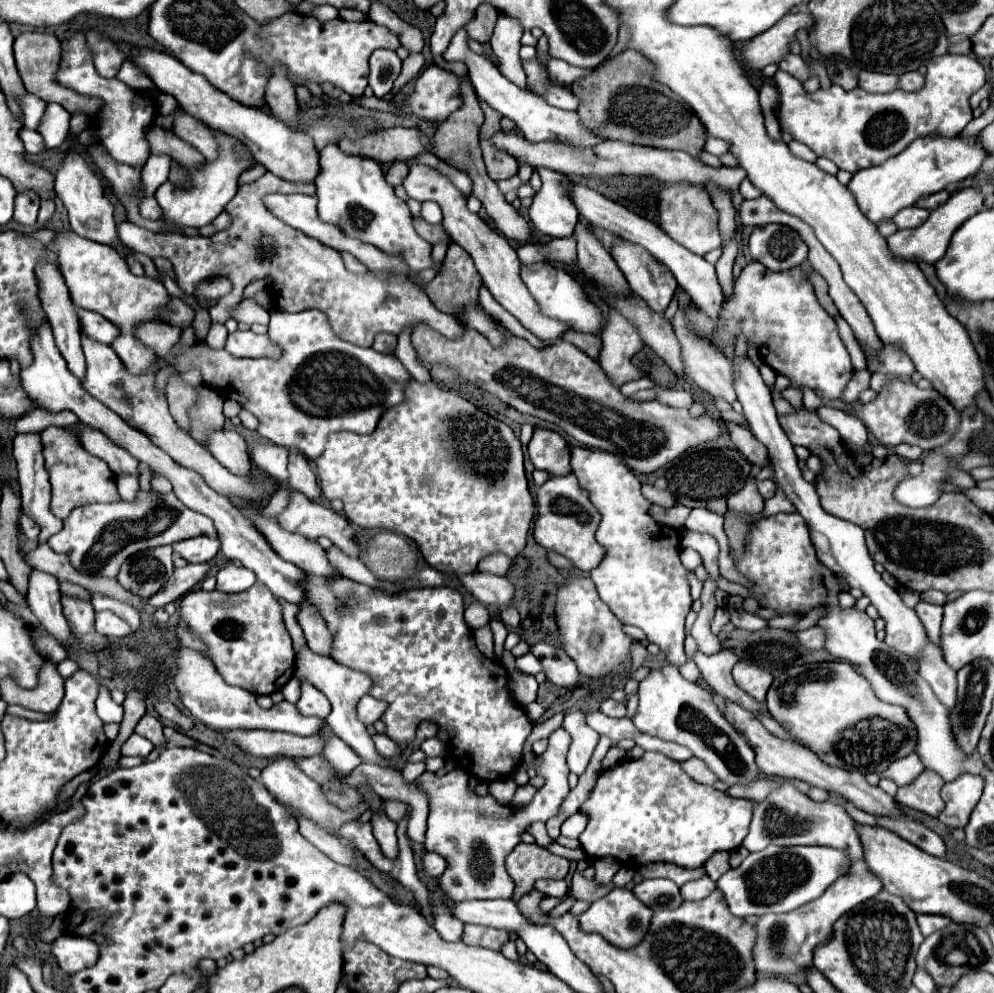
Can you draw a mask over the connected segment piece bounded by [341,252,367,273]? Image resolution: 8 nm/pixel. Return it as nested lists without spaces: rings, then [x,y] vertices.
[[[341,252],[342,259],[344,261],[345,267],[355,273],[366,271],[366,267],[360,263],[354,256],[347,252]]]

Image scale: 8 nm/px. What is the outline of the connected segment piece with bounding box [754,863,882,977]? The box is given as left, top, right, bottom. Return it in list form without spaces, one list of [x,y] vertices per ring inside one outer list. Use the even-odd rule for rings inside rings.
[[[854,863],[852,873],[838,877],[818,899],[790,913],[766,913],[764,917],[758,917],[754,945],[756,971],[766,975],[790,977],[812,967],[812,951],[832,937],[832,925],[858,903],[872,899],[880,889],[882,881],[874,873],[868,873],[864,863]]]

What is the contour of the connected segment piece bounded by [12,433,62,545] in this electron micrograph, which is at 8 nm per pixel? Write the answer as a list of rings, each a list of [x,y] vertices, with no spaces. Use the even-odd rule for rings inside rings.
[[[20,433],[14,439],[12,453],[16,459],[18,467],[18,483],[20,483],[20,495],[22,495],[22,513],[32,517],[40,525],[40,535],[38,535],[38,545],[46,543],[54,533],[62,529],[62,519],[58,519],[50,511],[50,481],[48,473],[44,469],[44,459],[42,459],[42,449],[40,449],[40,435],[38,433]]]

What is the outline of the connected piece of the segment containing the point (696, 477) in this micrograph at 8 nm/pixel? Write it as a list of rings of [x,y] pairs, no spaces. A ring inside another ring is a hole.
[[[708,449],[688,453],[674,461],[664,477],[668,481],[668,491],[686,507],[704,507],[712,513],[726,513],[726,499],[744,487],[750,475],[750,463],[736,449]],[[680,497],[680,499],[678,499]]]

